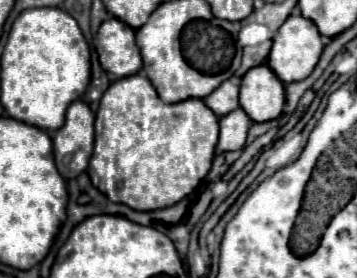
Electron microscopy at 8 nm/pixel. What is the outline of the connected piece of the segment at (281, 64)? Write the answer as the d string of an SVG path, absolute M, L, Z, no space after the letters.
M290 16L276 32L274 36L274 44L272 50L268 54L268 66L276 72L276 76L288 84L288 82L296 82L296 80L304 80L306 76L310 76L310 72L314 70L314 66L318 64L318 58L322 54L322 40L320 40L320 32L318 28L314 28L312 20L306 20L304 16Z

